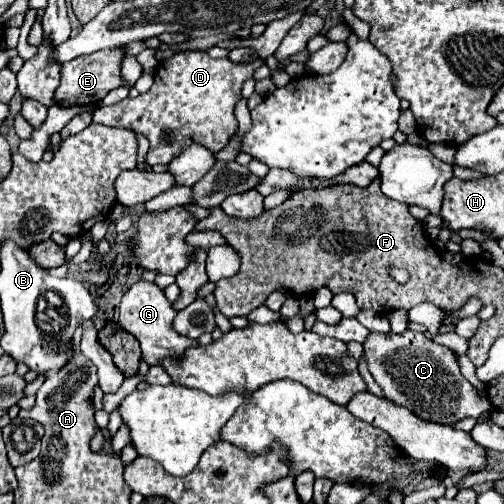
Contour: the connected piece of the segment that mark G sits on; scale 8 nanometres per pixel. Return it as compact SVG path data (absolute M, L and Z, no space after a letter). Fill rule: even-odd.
M139 280L133 288L129 288L121 300L119 306L121 314L119 314L119 326L123 326L125 332L133 334L139 344L141 344L141 352L143 352L143 360L149 366L159 366L161 360L165 358L179 358L183 356L183 352L187 348L195 348L199 346L197 340L191 340L187 336L181 336L175 332L173 328L173 318L175 318L175 308L171 306L171 302L163 296L163 290L159 286L155 286L153 282L145 282Z

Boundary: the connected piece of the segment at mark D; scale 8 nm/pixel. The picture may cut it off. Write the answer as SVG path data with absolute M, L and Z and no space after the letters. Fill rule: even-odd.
M179 52L157 66L155 82L149 92L137 98L125 98L113 106L99 106L93 112L93 122L123 126L143 134L149 140L149 152L145 156L147 166L169 164L193 142L205 144L211 152L219 152L237 132L233 108L241 98L241 84L253 78L253 72L261 64L263 60L233 64L229 58L213 60L207 52Z

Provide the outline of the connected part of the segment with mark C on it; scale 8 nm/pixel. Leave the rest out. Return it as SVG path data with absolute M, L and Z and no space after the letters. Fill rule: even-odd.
M405 330L403 334L377 334L371 332L363 344L365 356L369 362L369 372L375 382L383 388L385 396L411 410L421 420L449 424L473 416L479 418L493 410L491 400L481 398L477 390L463 378L457 362L457 354L441 344L435 344L421 332Z

